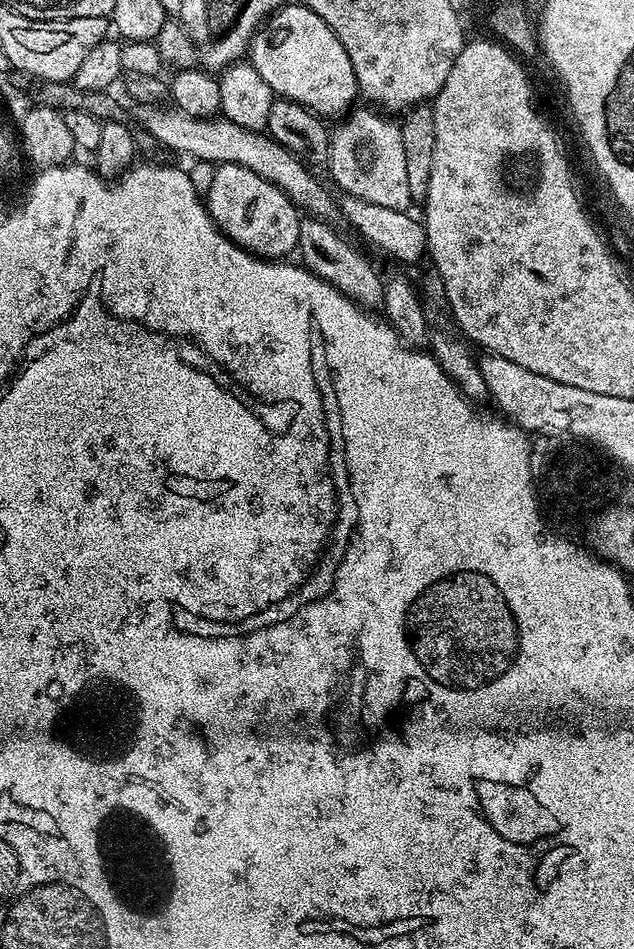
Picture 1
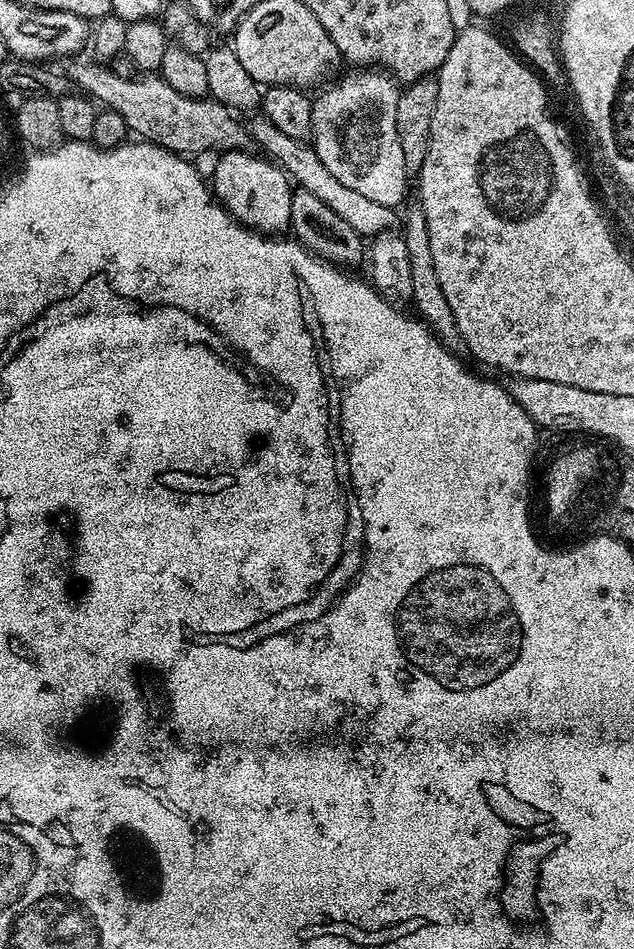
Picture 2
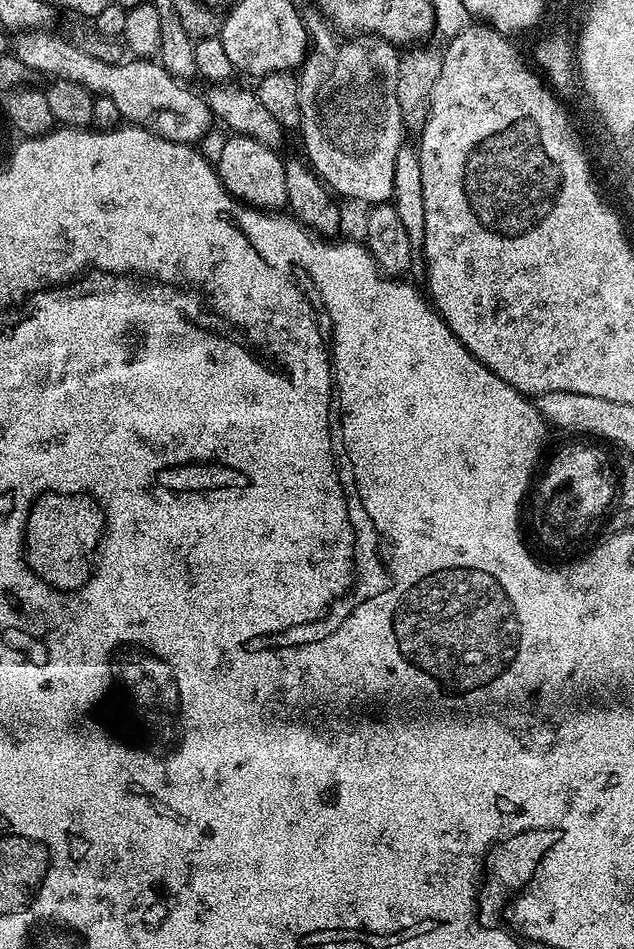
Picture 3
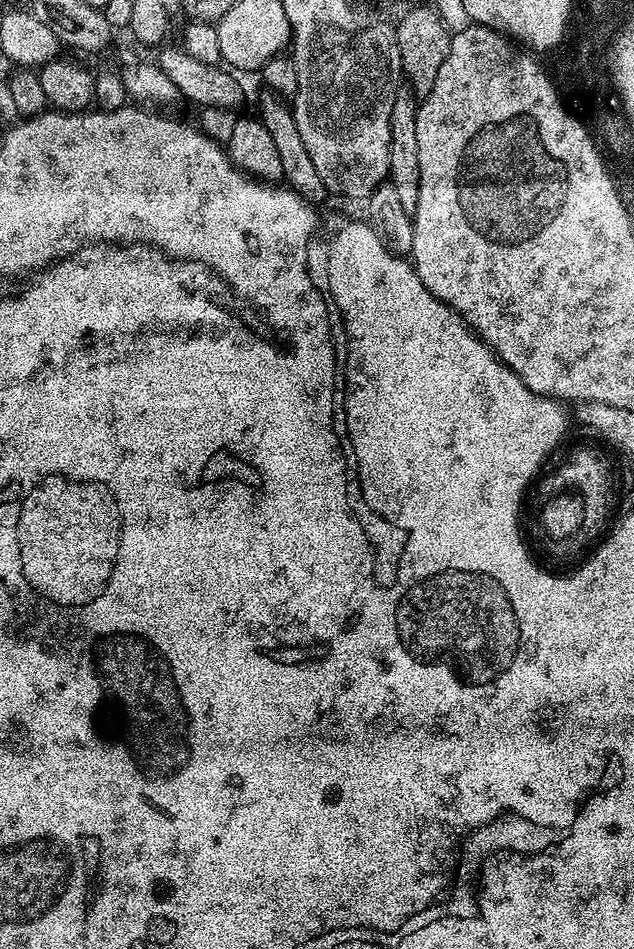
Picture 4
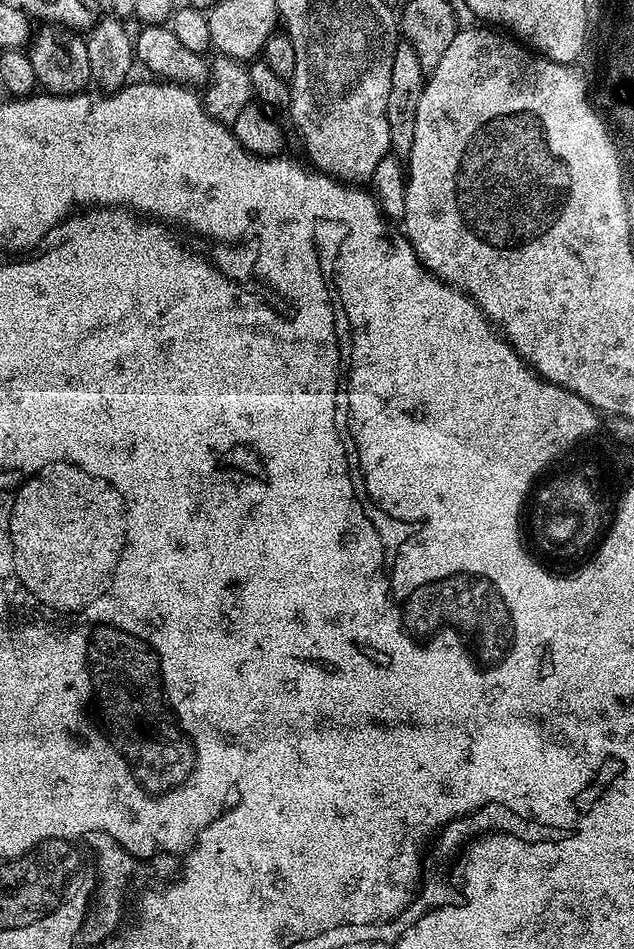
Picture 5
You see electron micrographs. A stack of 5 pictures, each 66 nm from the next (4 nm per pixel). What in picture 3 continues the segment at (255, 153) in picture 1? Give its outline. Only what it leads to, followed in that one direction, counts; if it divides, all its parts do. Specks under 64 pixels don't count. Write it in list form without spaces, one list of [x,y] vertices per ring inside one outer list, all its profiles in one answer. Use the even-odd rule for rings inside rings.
[[[27,29],[12,44],[12,52],[26,66],[42,76],[77,82],[95,95],[104,95],[114,103],[123,121],[148,128],[168,141],[195,145],[212,127],[214,117],[207,99],[188,89],[185,83],[172,76],[159,61],[132,58],[120,64],[102,62],[87,49],[80,49],[47,29]]]

